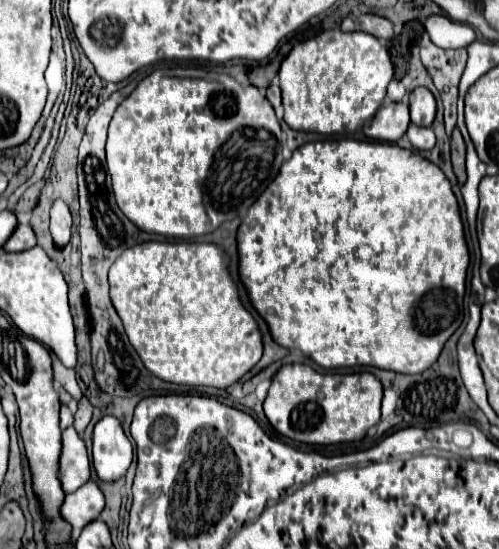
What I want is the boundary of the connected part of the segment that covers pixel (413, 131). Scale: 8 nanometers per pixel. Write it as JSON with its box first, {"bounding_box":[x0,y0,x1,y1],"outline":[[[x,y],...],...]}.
{"bounding_box":[406,125,436,151],"outline":[[[410,125],[408,131],[406,131],[410,143],[414,145],[414,149],[418,151],[430,151],[436,143],[436,137],[434,137],[434,131],[430,127],[418,127],[418,125]]]}

